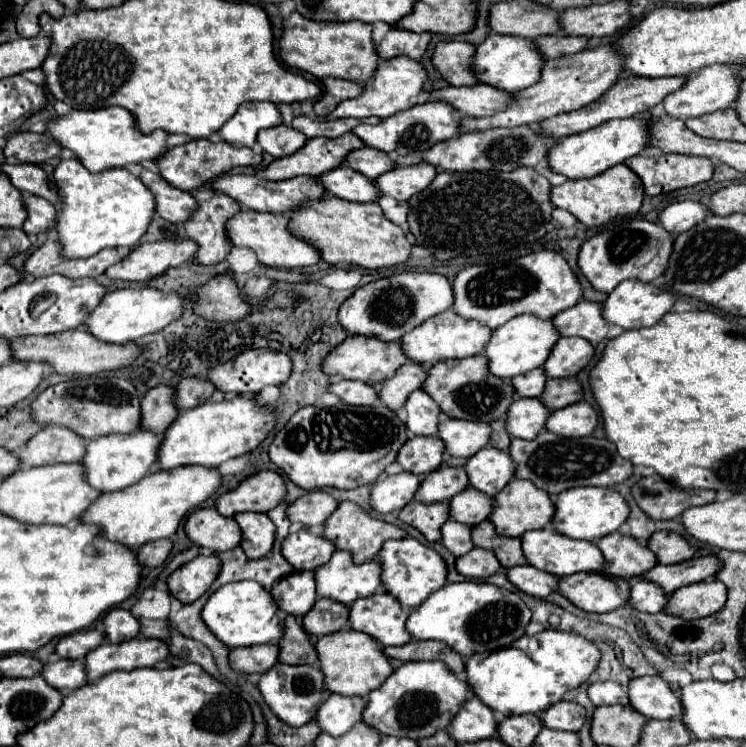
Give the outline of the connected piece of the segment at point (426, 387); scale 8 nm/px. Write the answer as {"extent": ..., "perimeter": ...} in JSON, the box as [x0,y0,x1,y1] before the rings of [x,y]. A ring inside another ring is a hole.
{"extent":[422,355,512,423],"perimeter":[[[484,355],[466,357],[466,359],[448,359],[438,361],[430,371],[426,381],[422,383],[422,391],[426,391],[440,407],[442,413],[454,419],[468,419],[468,421],[484,421],[490,423],[494,419],[502,419],[512,403],[512,385],[508,381],[500,381],[492,377],[486,367]]]}

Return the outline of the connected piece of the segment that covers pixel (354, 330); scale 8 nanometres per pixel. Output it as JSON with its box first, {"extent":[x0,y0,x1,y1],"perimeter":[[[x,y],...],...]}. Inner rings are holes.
{"extent":[338,271,452,341],"perimeter":[[[404,271],[366,283],[350,295],[338,311],[338,321],[350,335],[378,337],[382,341],[398,341],[404,333],[422,325],[426,319],[452,307],[452,285],[444,275]]]}

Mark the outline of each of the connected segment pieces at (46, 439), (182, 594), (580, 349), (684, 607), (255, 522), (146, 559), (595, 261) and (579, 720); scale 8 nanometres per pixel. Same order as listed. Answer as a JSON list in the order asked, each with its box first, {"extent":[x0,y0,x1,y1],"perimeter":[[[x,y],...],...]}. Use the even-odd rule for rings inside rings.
[{"extent":[16,427,84,467],"perimeter":[[[46,427],[26,441],[16,453],[24,467],[52,465],[52,463],[76,463],[84,455],[84,439],[76,433],[60,427]]]},{"extent":[168,555,220,603],"perimeter":[[[198,555],[196,559],[178,567],[168,577],[168,591],[180,603],[192,603],[212,585],[218,571],[220,571],[220,561],[216,561],[214,555],[210,557]]]},{"extent":[542,337,594,379],"perimeter":[[[562,337],[552,353],[548,355],[548,361],[542,365],[546,377],[550,379],[562,379],[572,377],[580,369],[584,369],[594,353],[594,347],[580,339],[580,337]]]},{"extent":[664,581,726,619],"perimeter":[[[702,581],[676,589],[668,595],[664,613],[680,619],[702,619],[720,611],[726,603],[726,585],[722,581]]]},{"extent":[234,513,276,559],"perimeter":[[[238,513],[234,521],[242,529],[240,547],[244,549],[244,553],[252,559],[266,557],[272,549],[274,533],[276,533],[276,527],[268,519],[268,515],[266,513]]]},{"extent":[136,539,172,567],"perimeter":[[[170,539],[168,541],[154,541],[154,543],[148,543],[148,545],[142,545],[136,551],[136,559],[144,567],[158,567],[168,557],[170,549],[172,549]]]},{"extent":[578,219,672,293],"perimeter":[[[624,219],[582,243],[578,253],[578,267],[590,285],[602,293],[610,293],[626,279],[650,283],[664,273],[668,253],[672,253],[672,241],[672,235],[658,223],[650,223],[646,219]]]},{"extent":[538,701,586,731],"perimeter":[[[558,701],[556,705],[544,709],[538,717],[540,717],[542,725],[548,729],[578,731],[582,727],[582,723],[586,721],[586,711],[572,701]]]}]

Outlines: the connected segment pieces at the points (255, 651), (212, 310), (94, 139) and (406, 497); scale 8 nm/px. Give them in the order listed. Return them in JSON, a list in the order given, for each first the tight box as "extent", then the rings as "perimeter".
[{"extent":[230,645,276,673],"perimeter":[[[252,645],[248,649],[230,649],[230,667],[238,673],[264,673],[276,665],[276,645]]]},{"extent":[194,275,252,323],"perimeter":[[[218,275],[200,287],[194,303],[194,313],[226,323],[238,321],[250,311],[252,307],[240,297],[240,289],[230,275]]]},{"extent":[48,107,170,173],"perimeter":[[[106,107],[96,111],[72,111],[66,117],[58,117],[50,123],[48,133],[66,149],[72,149],[76,157],[92,173],[108,169],[122,169],[130,163],[142,163],[146,159],[158,159],[168,151],[170,133],[158,129],[142,133],[136,127],[136,117],[124,107]]]},{"extent":[370,473,420,513],"perimeter":[[[398,473],[392,477],[378,479],[370,487],[370,507],[378,513],[400,511],[412,501],[420,479],[412,473]]]}]

